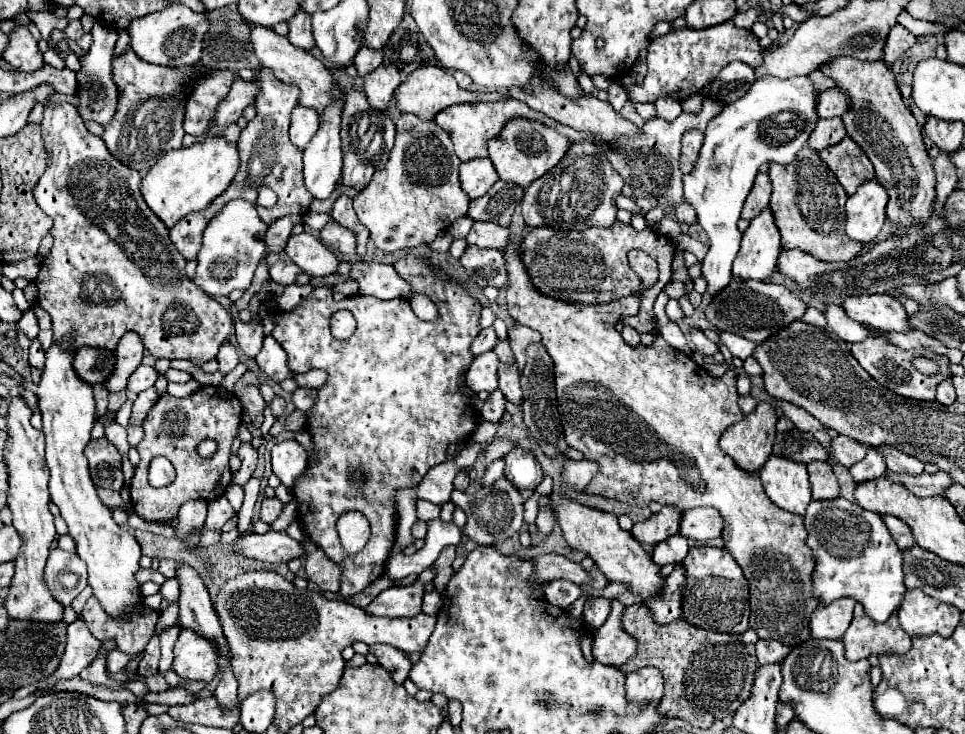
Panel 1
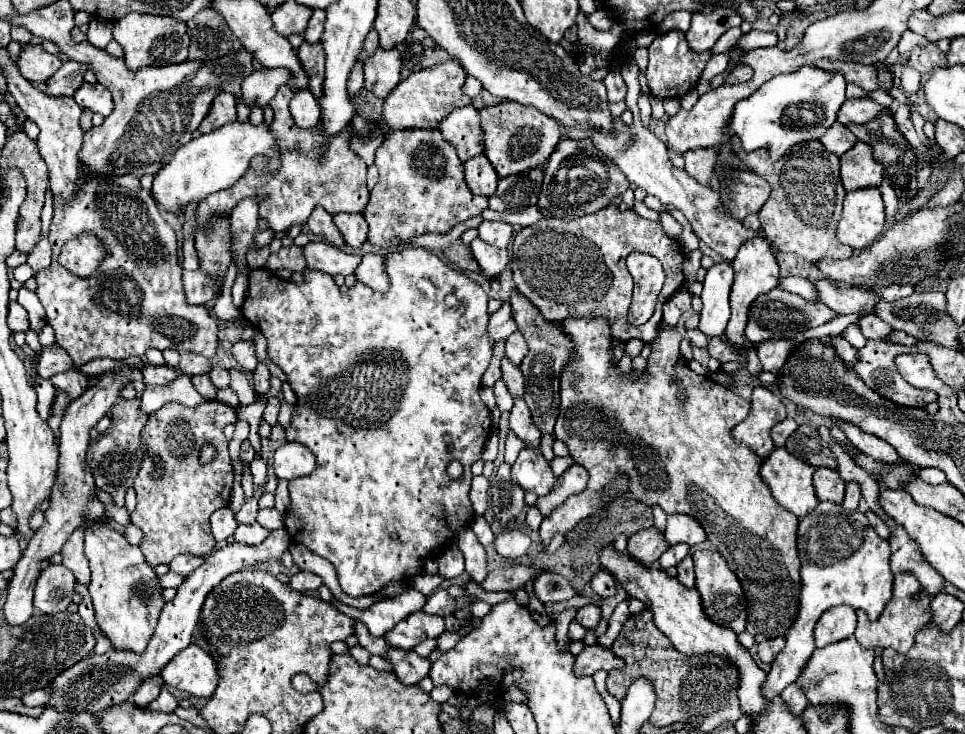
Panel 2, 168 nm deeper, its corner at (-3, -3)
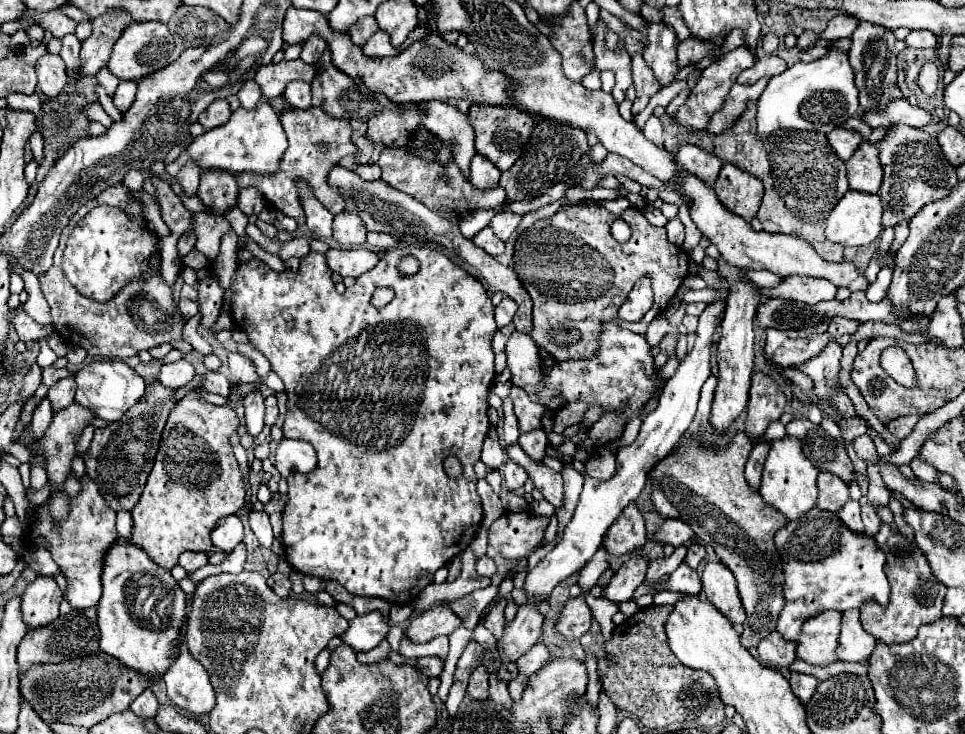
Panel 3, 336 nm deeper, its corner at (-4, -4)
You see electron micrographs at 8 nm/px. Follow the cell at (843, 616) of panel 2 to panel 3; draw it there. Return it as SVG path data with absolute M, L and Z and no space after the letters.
M825 611L805 621L797 637L797 657L811 665L829 665L837 659L839 611Z

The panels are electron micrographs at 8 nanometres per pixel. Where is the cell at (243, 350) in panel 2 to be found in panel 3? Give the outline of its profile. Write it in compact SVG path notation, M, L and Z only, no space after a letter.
M231 353L229 355L229 371L239 381L239 385L247 385L247 383L259 381L259 375L255 371L253 361L243 357L243 355L239 355L239 353Z

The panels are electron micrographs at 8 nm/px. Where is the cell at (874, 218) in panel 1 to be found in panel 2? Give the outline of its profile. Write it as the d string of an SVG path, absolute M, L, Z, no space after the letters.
M860 188L844 198L844 212L836 236L850 248L870 248L880 238L886 224L886 210L880 188Z

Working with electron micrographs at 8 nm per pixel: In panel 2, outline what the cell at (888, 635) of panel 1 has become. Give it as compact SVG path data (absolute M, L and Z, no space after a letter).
M908 572L896 576L896 588L890 604L886 604L882 616L874 622L868 620L866 612L858 610L858 626L856 626L856 640L862 648L894 648L898 654L906 654L914 646L914 636L922 626L926 626L926 608L930 608L930 596L922 592L922 586L914 576Z

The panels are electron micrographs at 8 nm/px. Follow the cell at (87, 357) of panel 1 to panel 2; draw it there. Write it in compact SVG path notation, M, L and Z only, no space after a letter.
M76 368L52 376L50 382L54 384L54 388L68 392L70 398L78 398L90 388L90 376L80 372L80 370L76 370Z

